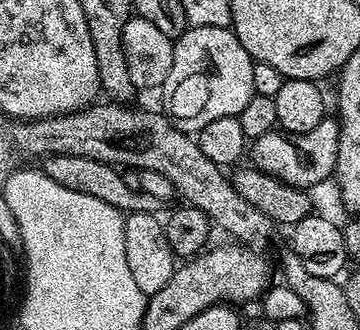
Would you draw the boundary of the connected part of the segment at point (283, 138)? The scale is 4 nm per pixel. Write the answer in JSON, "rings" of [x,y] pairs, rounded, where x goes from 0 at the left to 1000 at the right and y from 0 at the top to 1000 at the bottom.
{"rings":[[[900,352],[881,388],[833,406],[803,406],[772,388],[736,400],[736,412],[706,421],[692,442],[692,479],[708,506],[792,558],[861,579],[917,542],[936,497],[942,433],[942,364],[931,352]]]}

